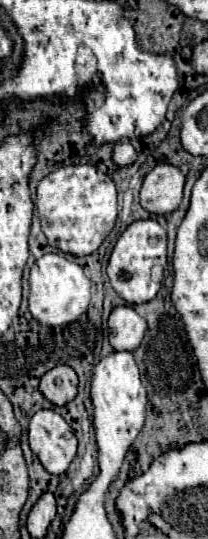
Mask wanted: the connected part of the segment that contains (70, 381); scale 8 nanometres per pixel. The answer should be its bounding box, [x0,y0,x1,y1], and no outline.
[41,366,77,406]

